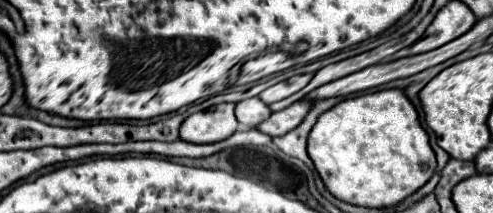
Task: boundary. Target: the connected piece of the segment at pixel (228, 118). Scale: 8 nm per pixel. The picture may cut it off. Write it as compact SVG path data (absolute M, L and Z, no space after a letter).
M219 103L211 109L197 111L183 121L181 137L187 143L215 143L227 139L239 129L235 119L235 103Z

